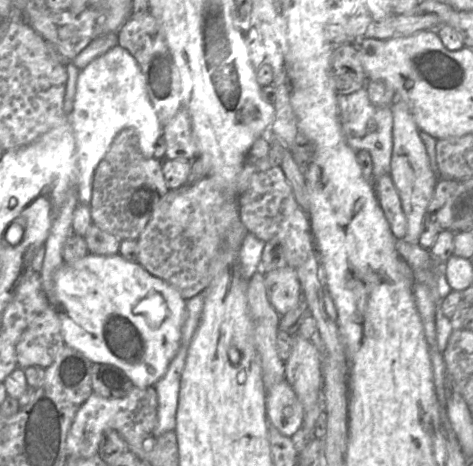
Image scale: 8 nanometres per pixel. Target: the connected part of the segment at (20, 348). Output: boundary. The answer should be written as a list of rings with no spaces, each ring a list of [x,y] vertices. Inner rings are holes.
[[[49,305],[27,326],[16,345],[17,367],[51,365],[64,346],[60,320]]]

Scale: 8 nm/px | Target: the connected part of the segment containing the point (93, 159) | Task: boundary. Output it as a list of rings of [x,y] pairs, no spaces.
[[[116,45],[105,54],[88,64],[80,71],[74,110],[68,116],[75,137],[78,164],[78,201],[89,204],[91,199],[92,181],[95,169],[107,153],[115,136],[125,128],[131,128],[137,135],[138,147],[144,153],[153,153],[152,144],[160,128],[159,117],[149,98],[144,75],[134,57],[122,47]]]

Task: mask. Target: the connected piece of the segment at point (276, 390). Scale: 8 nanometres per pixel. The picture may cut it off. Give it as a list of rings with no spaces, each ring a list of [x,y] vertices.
[[[286,379],[267,392],[267,418],[284,436],[294,436],[302,427],[305,409]]]

